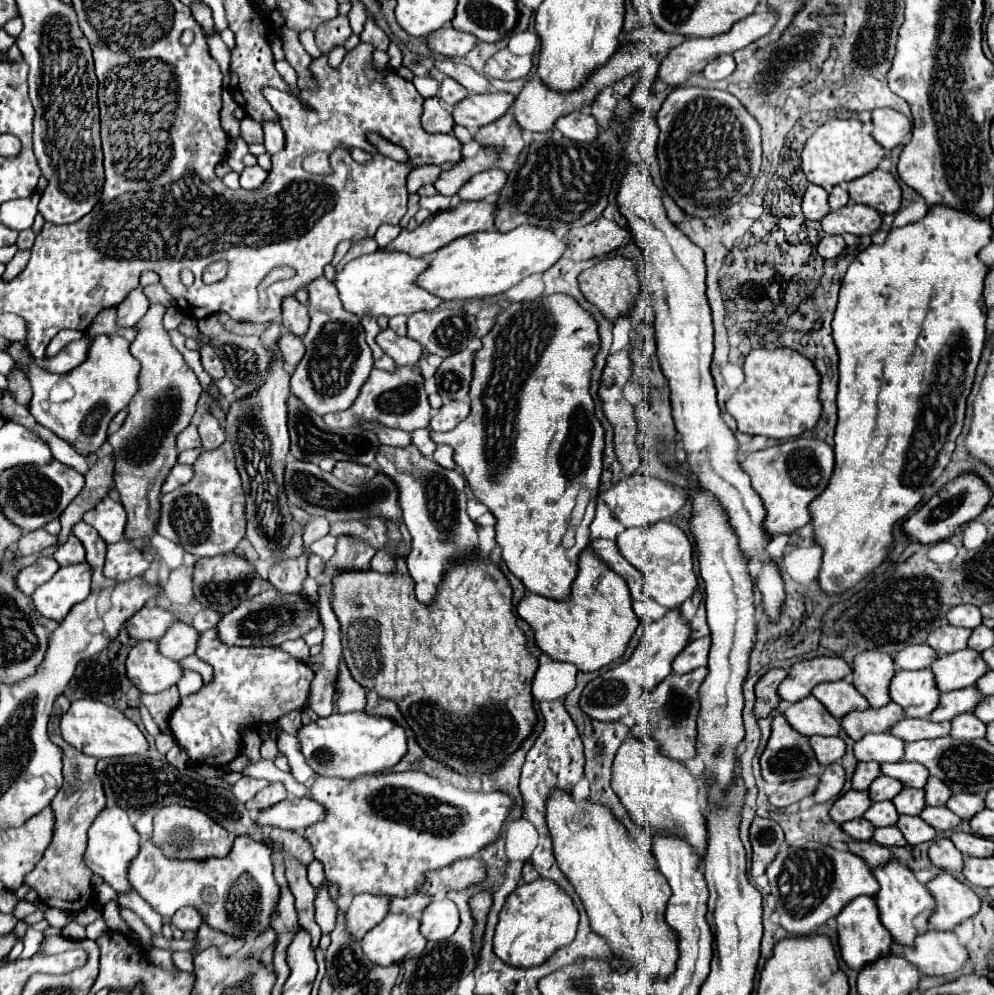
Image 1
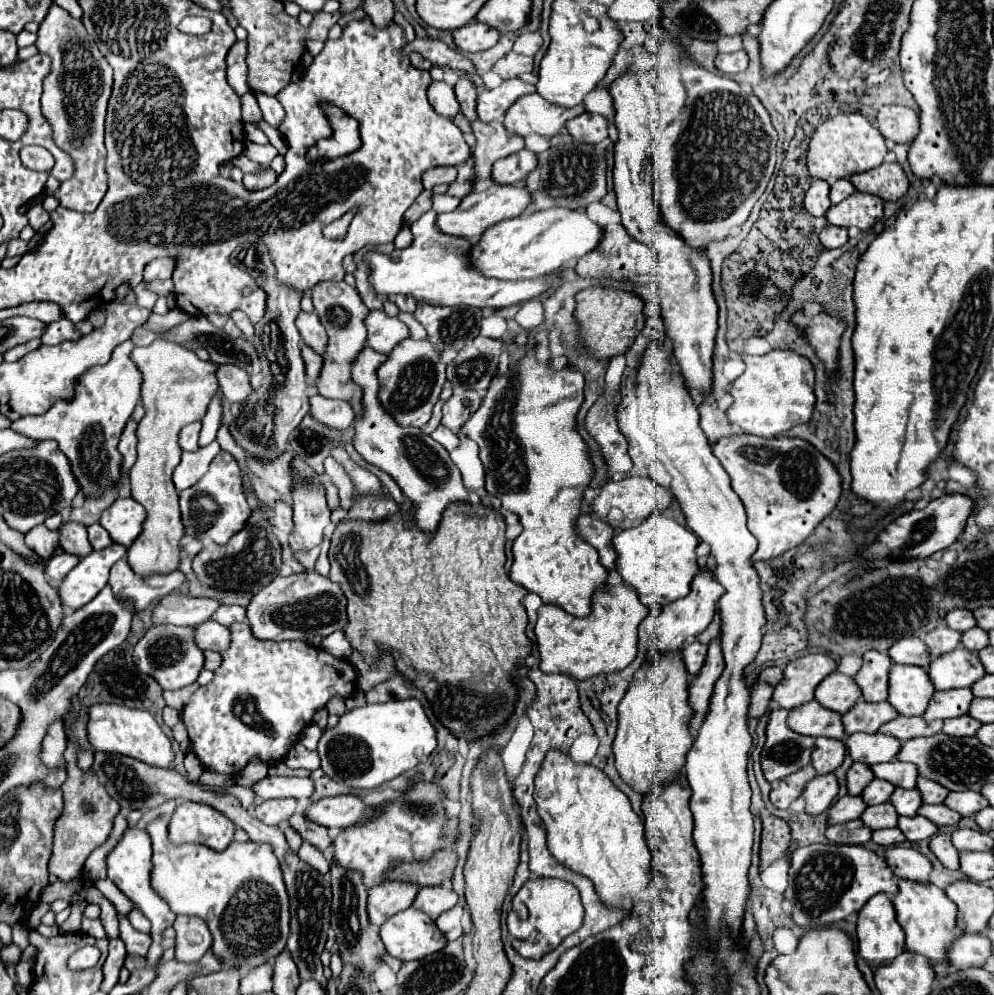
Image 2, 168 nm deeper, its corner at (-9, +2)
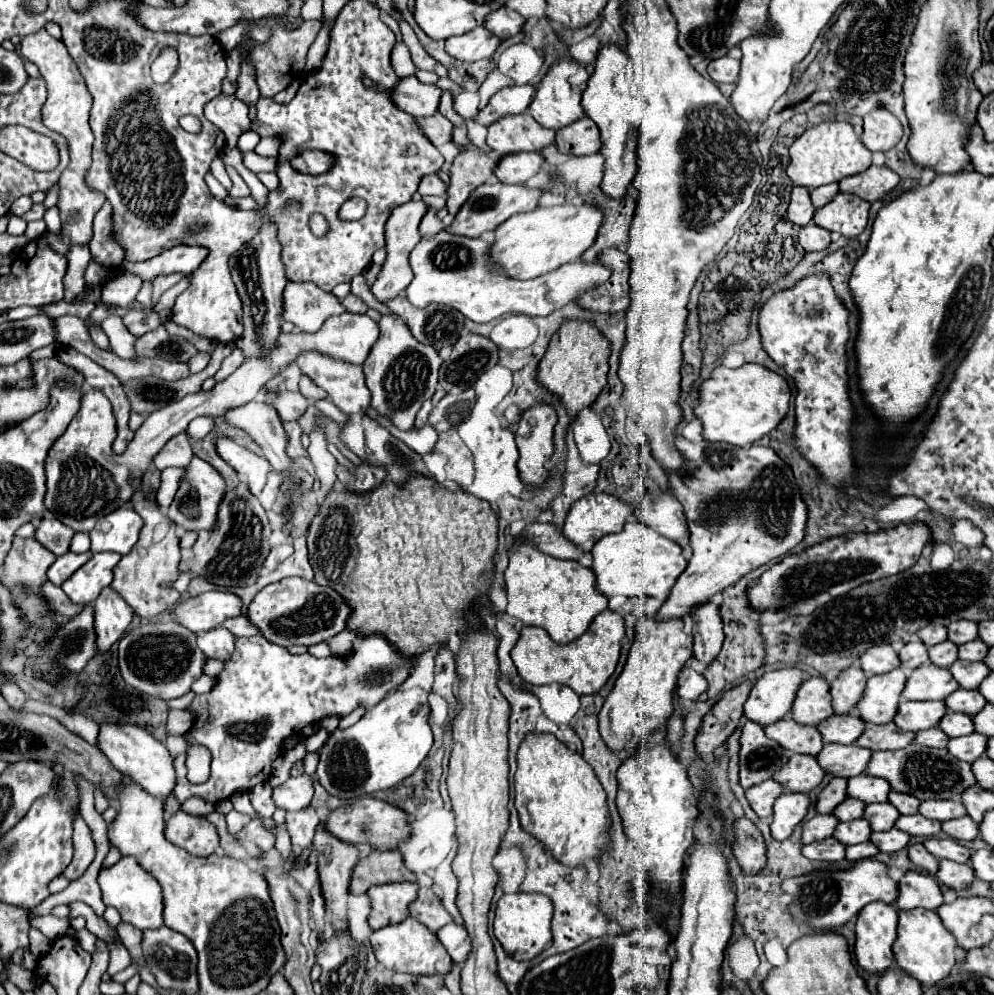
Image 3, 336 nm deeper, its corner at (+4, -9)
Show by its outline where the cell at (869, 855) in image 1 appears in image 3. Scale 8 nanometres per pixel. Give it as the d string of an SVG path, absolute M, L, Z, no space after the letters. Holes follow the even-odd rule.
M909 871L899 881L897 907L901 911L911 911L917 907L937 911L941 905L943 905L943 895L941 895L941 889L939 889L933 875Z

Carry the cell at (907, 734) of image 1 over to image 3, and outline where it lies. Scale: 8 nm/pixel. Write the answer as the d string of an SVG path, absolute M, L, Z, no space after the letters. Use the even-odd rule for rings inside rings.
M891 723L885 725L865 725L865 731L861 733L857 745L871 749L871 751L887 751L887 749L903 749L913 741L913 733L891 733Z

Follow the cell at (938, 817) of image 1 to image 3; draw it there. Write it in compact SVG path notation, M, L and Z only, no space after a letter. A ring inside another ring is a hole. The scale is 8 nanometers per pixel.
M919 813L915 815L901 815L897 821L895 821L895 827L899 831L905 831L909 835L919 835L919 837L935 837L939 835L941 831L941 823L939 821L933 821L933 819L927 819L927 817L921 817Z

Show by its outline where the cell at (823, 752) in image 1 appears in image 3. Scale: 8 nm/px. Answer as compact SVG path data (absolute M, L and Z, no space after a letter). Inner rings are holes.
M791 755L787 765L779 773L773 773L773 781L781 783L791 793L809 793L823 779L823 769L811 755Z

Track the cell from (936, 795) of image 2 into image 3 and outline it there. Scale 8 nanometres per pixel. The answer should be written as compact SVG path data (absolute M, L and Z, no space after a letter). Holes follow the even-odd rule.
M891 791L889 793L889 799L887 799L901 815L913 815L917 813L919 809L919 801L911 795L905 795L905 793L897 793L897 791Z

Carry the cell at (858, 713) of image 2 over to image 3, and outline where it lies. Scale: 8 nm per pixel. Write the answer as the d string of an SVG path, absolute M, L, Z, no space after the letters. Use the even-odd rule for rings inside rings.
M849 713L849 715L831 715L829 719L821 721L817 725L823 743L841 743L841 745L851 745L857 741L857 737L861 735L865 723Z

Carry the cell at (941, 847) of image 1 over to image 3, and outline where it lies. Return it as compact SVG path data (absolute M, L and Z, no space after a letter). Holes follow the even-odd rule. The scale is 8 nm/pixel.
M915 843L909 847L909 859L913 861L913 865L923 869L925 873L929 873L929 875L937 873L937 859L933 859L931 853L921 843Z

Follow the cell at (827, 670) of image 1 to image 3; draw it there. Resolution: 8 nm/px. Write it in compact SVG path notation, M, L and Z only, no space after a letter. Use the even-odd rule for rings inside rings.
M779 669L759 677L745 701L745 717L767 727L783 719L793 705L795 693L803 683L805 673L801 669Z

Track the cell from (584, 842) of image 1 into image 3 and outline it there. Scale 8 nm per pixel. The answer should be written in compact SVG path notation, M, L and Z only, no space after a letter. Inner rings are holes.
M531 733L519 745L517 771L515 771L515 809L521 819L521 827L543 841L545 849L565 865L585 865L585 859L593 859L599 851L605 853L609 847L609 813L605 805L605 791L597 781L591 765L573 749L557 741L551 733Z

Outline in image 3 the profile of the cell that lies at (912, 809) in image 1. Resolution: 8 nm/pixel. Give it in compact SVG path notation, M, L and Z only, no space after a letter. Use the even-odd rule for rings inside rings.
M871 803L865 807L865 813L863 813L863 819L869 821L869 827L873 831L891 829L897 817L899 817L899 811L891 803Z

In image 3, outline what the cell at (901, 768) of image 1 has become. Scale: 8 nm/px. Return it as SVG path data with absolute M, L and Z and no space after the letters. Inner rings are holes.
M857 775L857 777L847 779L847 797L859 799L865 805L887 801L889 789L891 787L885 779L877 779L877 777L869 777L869 775Z

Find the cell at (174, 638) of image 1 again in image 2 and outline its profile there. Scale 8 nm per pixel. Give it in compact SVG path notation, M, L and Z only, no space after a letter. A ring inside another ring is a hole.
M208 620L202 626L196 626L194 628L194 642L196 642L196 646L200 650L222 652L230 644L230 632L228 632L226 626Z

